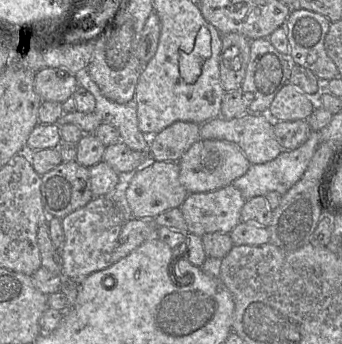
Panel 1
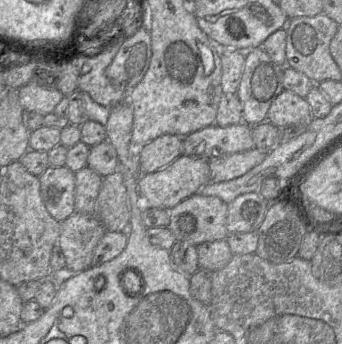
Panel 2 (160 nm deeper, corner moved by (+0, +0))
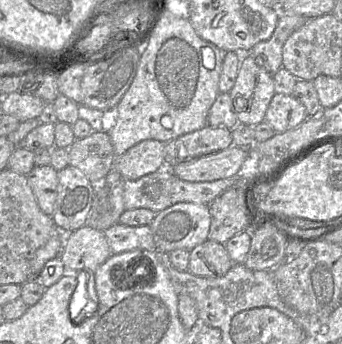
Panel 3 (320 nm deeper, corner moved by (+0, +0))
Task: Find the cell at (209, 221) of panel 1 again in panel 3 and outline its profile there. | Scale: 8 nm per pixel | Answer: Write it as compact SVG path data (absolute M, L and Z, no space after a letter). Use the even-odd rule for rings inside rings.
M181 202L157 213L150 223L155 249L169 253L175 249L191 251L195 246L208 239L211 224L209 205Z

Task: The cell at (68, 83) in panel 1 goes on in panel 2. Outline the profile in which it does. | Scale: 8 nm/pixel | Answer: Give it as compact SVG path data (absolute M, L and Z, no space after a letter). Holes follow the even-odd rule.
M29 82L18 89L18 98L24 110L36 111L42 115L54 111L64 95L55 87Z

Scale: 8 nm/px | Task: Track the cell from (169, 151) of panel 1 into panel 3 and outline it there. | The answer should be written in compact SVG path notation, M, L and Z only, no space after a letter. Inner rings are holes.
M143 140L120 156L115 156L114 169L124 180L136 180L164 168L164 147L158 140Z

